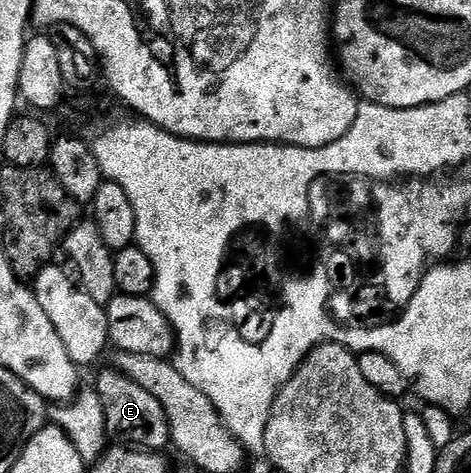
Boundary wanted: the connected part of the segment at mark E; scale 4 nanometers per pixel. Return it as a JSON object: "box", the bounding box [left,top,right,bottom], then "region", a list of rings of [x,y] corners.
{"box":[97,368,173,452],"region":[[[110,368],[97,378],[97,398],[101,401],[100,417],[105,419],[105,428],[114,439],[125,444],[132,444],[145,452],[161,452],[164,446],[170,445],[173,433],[167,420],[167,412],[163,412],[163,404],[146,392],[131,376],[122,370]]]}

